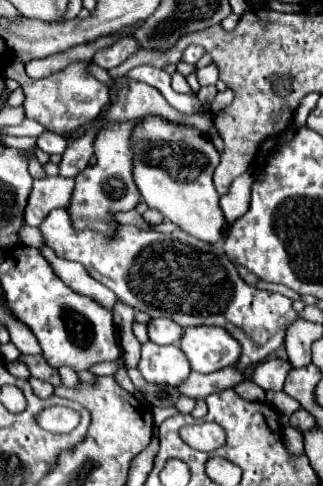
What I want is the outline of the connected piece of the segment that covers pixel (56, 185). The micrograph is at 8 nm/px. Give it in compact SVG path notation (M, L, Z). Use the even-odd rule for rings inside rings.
M38 178L34 180L30 198L28 198L28 208L24 214L24 224L26 226L40 226L42 220L56 208L66 208L70 194L72 194L72 184L74 178Z

